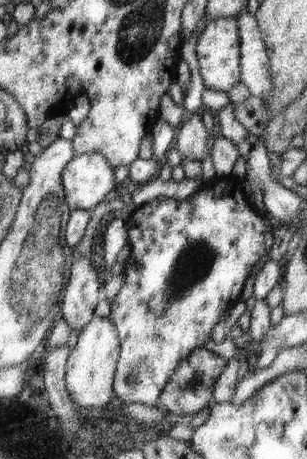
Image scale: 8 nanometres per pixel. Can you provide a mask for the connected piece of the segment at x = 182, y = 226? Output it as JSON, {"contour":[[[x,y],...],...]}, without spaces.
{"contour":[[[216,176],[184,200],[155,199],[142,203],[126,218],[130,255],[124,262],[124,284],[110,300],[109,315],[121,338],[113,389],[122,405],[140,403],[154,407],[181,360],[204,346],[214,324],[238,302],[248,278],[246,262],[248,268],[254,266],[272,246],[272,234],[268,234],[268,228],[262,228],[262,218],[250,206],[244,206],[238,188],[240,184],[234,184],[231,177]]]}

